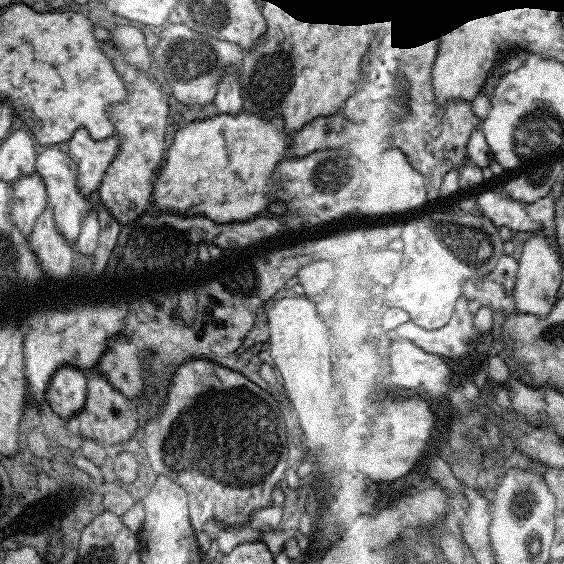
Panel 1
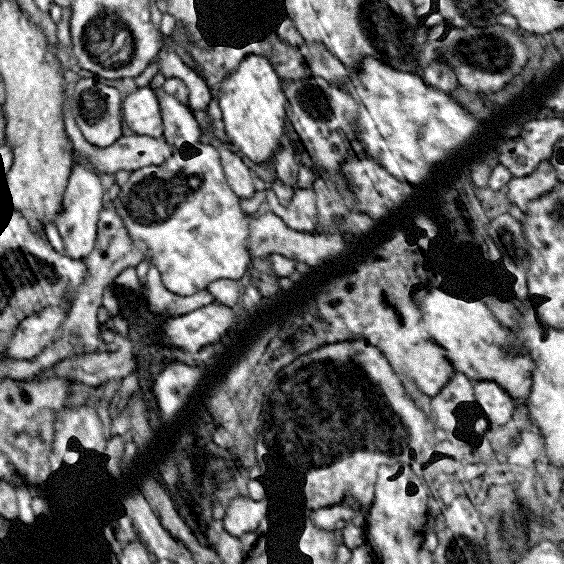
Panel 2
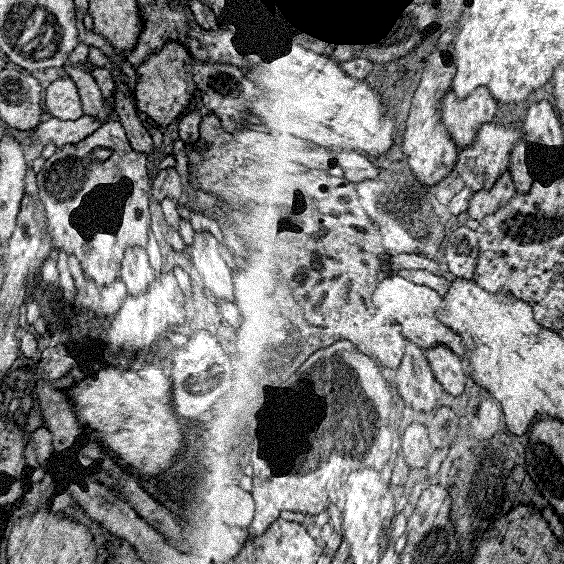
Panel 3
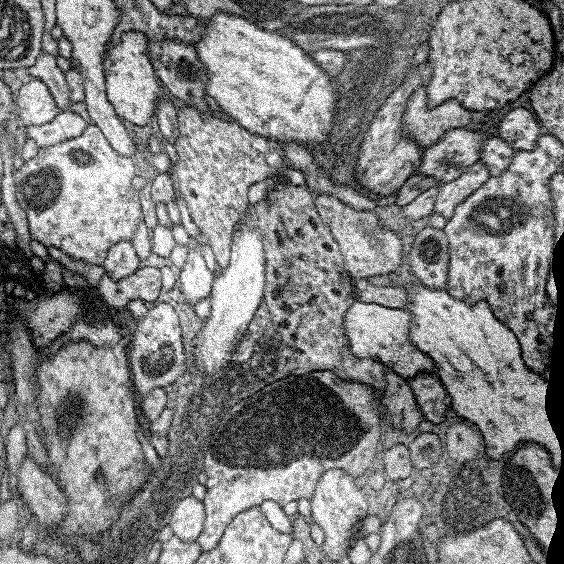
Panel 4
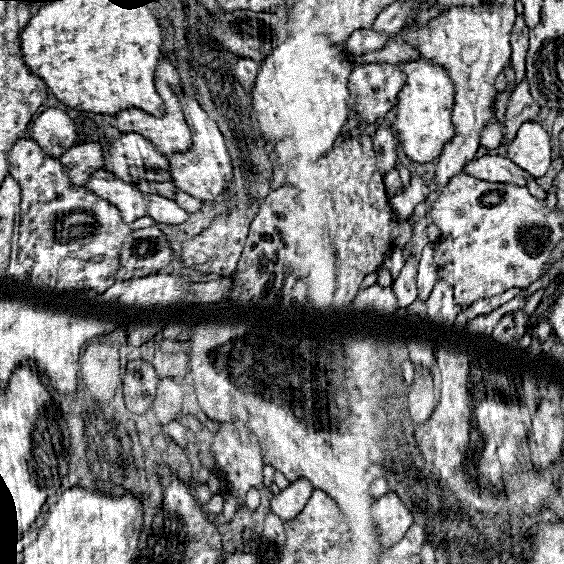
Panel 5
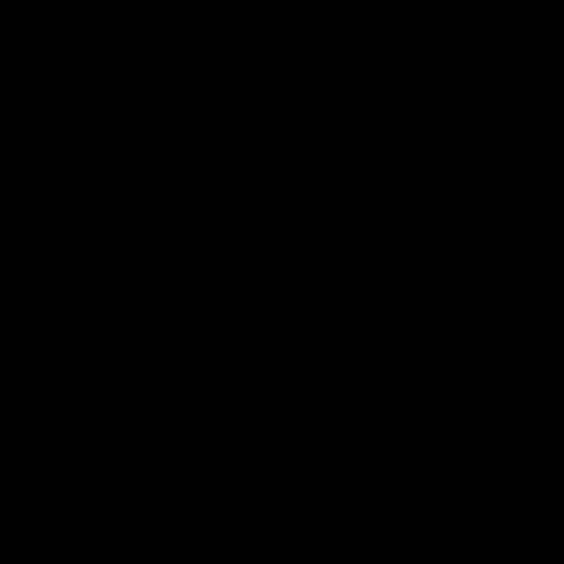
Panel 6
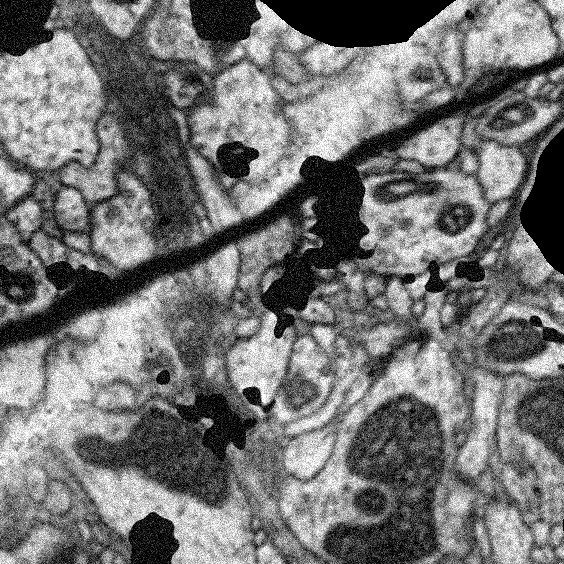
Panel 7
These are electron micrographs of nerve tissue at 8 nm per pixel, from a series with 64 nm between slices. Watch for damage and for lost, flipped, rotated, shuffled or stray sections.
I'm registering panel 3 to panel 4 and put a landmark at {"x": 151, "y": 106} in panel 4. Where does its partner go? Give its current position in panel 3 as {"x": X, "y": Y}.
{"x": 177, "y": 107}

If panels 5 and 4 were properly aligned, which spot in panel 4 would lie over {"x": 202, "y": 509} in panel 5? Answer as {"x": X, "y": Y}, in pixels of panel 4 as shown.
{"x": 370, "y": 551}

